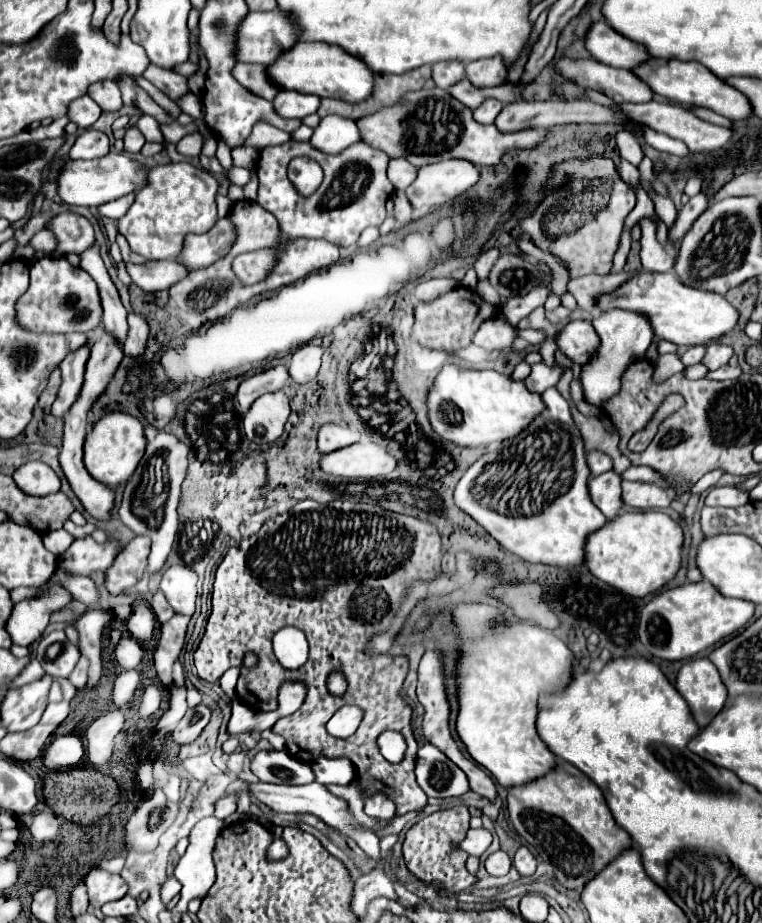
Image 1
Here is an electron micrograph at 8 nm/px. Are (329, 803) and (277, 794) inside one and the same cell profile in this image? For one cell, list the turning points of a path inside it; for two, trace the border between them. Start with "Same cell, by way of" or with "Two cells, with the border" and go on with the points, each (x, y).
Same cell, by way of (323, 806)

